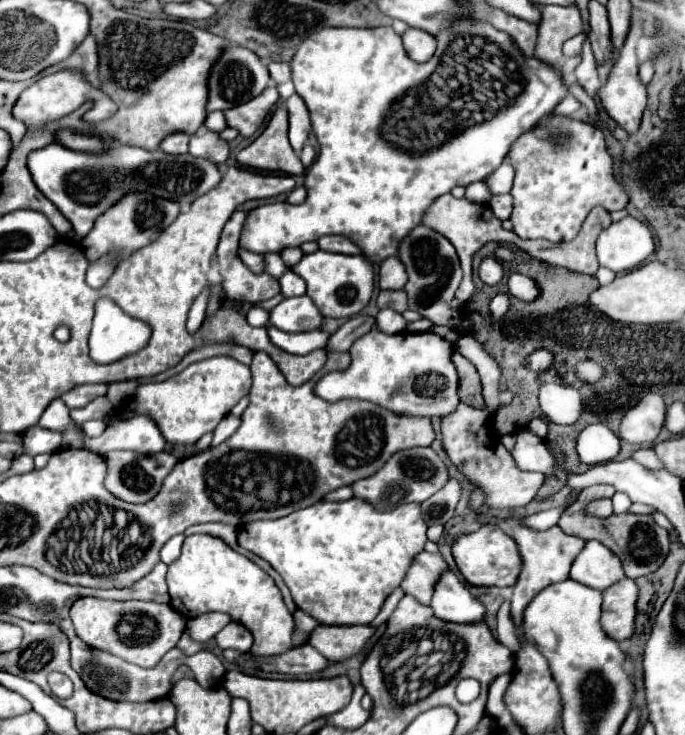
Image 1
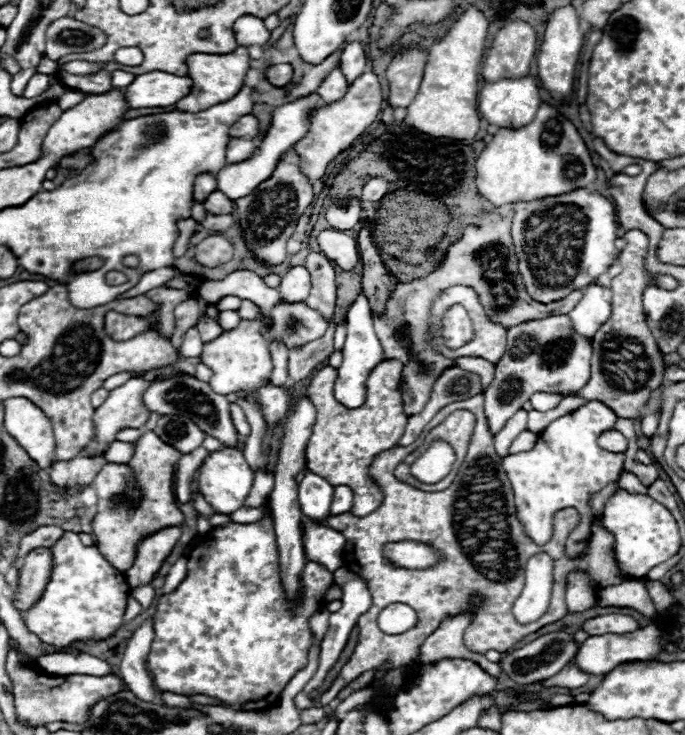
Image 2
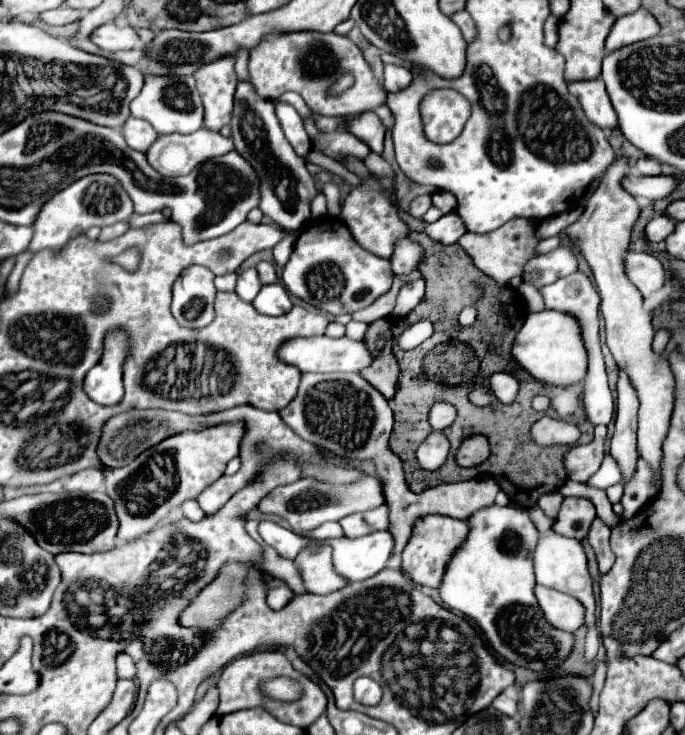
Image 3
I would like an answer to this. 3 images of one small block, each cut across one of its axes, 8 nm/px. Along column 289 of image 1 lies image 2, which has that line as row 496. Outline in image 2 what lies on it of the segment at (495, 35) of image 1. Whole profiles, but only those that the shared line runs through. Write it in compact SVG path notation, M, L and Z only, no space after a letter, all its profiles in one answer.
M222 448L222 450L216 450L212 452L200 466L198 470L198 484L200 484L200 492L204 492L204 498L210 506L216 508L216 512L220 514L230 514L230 512L236 512L250 488L252 488L252 482L254 482L254 472L252 468L248 466L244 454L236 448Z

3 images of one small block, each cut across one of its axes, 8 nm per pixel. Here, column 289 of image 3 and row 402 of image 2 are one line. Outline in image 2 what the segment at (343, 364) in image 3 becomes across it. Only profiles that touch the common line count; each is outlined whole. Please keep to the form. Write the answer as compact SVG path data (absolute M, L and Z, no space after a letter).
M360 292L356 296L356 300L352 302L348 314L346 314L346 342L342 348L344 360L342 366L338 368L338 378L336 378L336 386L334 386L334 396L340 404L348 406L348 408L358 408L364 404L366 398L366 380L368 374L372 372L372 368L382 360L382 344L374 332L374 324L372 324L372 312L368 306L368 298Z

